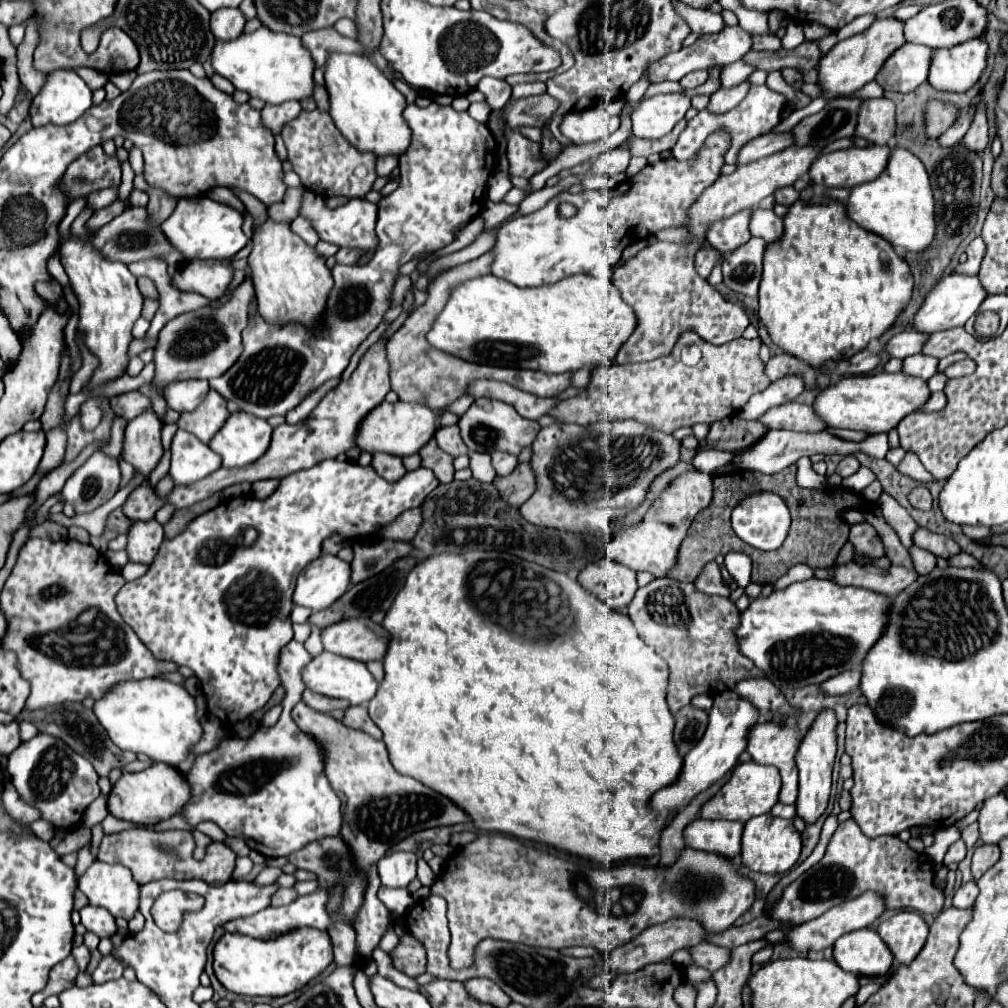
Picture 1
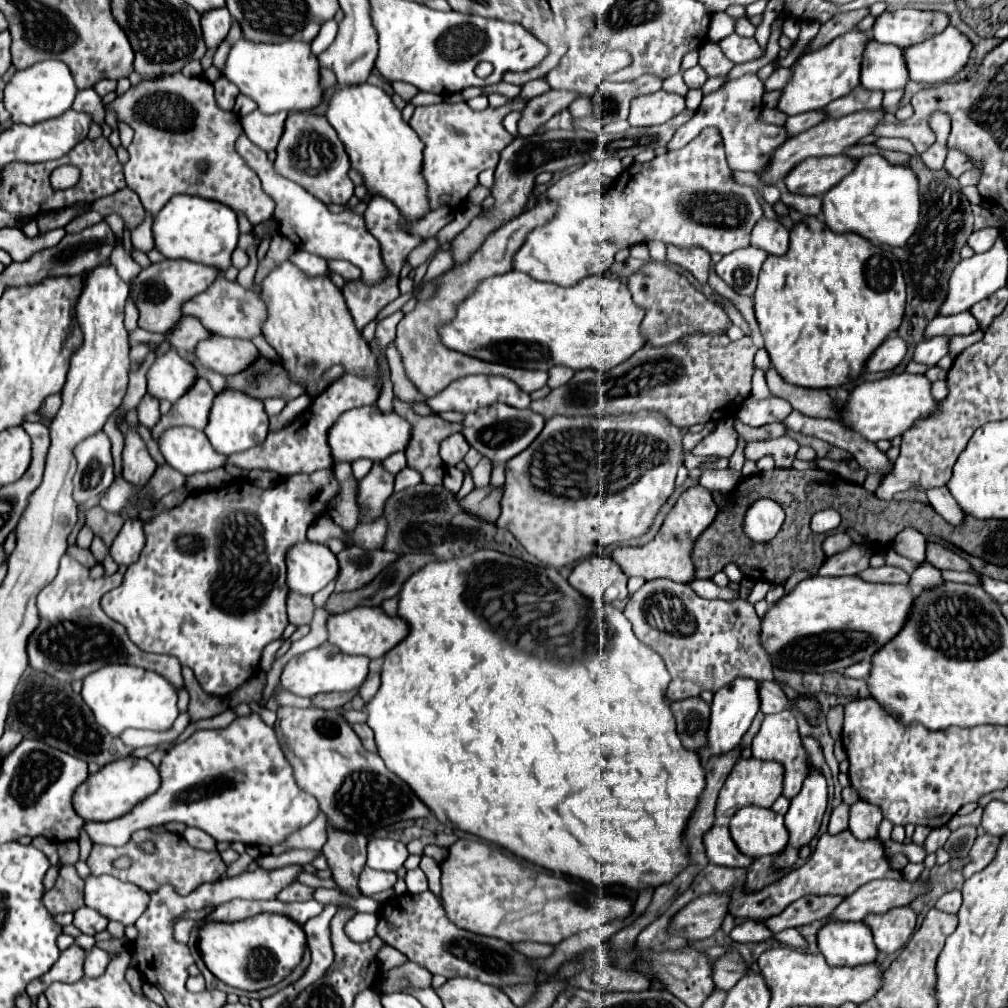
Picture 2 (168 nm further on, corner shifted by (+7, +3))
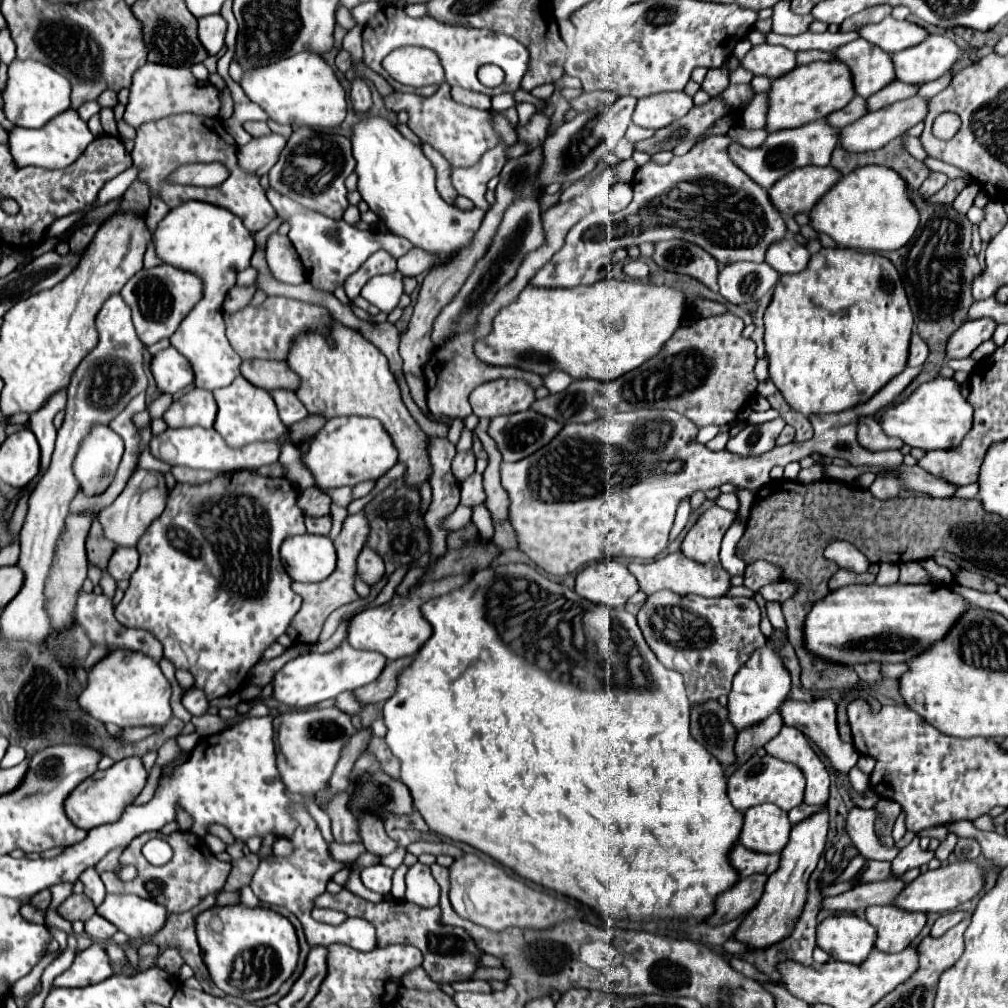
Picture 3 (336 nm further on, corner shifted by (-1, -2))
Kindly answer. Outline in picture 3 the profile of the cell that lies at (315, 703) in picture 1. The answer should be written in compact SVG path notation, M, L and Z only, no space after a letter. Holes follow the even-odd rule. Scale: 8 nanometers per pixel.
M402 657L402 659L396 659L396 661L388 661L386 667L384 667L384 671L380 673L380 677L376 681L372 681L370 685L360 687L360 689L354 691L356 697L362 703L378 703L378 701L390 699L396 693L400 669L408 667L410 661L412 661L412 657Z

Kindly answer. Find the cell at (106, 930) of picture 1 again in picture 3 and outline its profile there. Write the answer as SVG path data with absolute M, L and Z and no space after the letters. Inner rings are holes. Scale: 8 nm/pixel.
M98 913L92 915L88 921L86 921L86 933L96 939L96 941L108 941L114 933L116 933L116 925L112 925L108 919L100 917Z

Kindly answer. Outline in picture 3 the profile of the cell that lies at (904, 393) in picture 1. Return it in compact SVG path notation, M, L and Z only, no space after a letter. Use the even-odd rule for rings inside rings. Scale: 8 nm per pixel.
M938 377L920 385L904 403L884 409L880 425L888 437L898 437L910 447L920 447L924 451L954 449L958 443L962 443L972 425L972 405L962 397L960 383Z

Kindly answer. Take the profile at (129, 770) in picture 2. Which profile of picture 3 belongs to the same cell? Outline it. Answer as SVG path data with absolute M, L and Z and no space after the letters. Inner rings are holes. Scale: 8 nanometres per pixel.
M128 757L114 763L106 771L96 771L86 781L82 781L82 785L78 785L78 789L74 789L70 797L66 797L66 815L70 817L70 821L74 821L74 825L86 831L104 823L118 821L122 811L128 805L132 805L132 801L144 789L146 777L148 777L148 771L144 769L140 757Z

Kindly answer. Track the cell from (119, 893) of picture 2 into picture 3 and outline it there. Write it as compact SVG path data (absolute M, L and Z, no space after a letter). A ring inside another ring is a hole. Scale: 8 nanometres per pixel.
M106 895L96 911L124 931L132 941L158 933L168 919L164 905L138 895Z

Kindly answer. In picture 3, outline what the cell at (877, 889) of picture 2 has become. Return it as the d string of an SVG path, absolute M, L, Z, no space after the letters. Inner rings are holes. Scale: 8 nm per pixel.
M956 861L950 865L942 865L936 871L926 871L918 879L906 885L894 905L908 909L908 911L922 911L922 913L946 913L954 911L960 903L970 901L976 897L986 883L986 871L976 861Z

